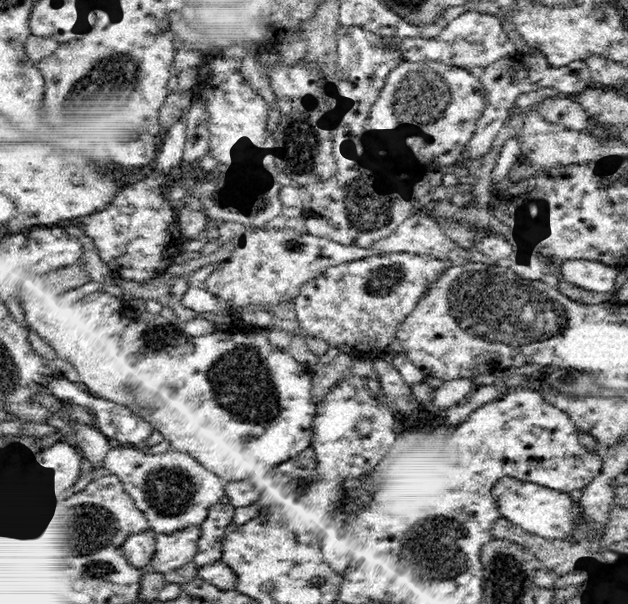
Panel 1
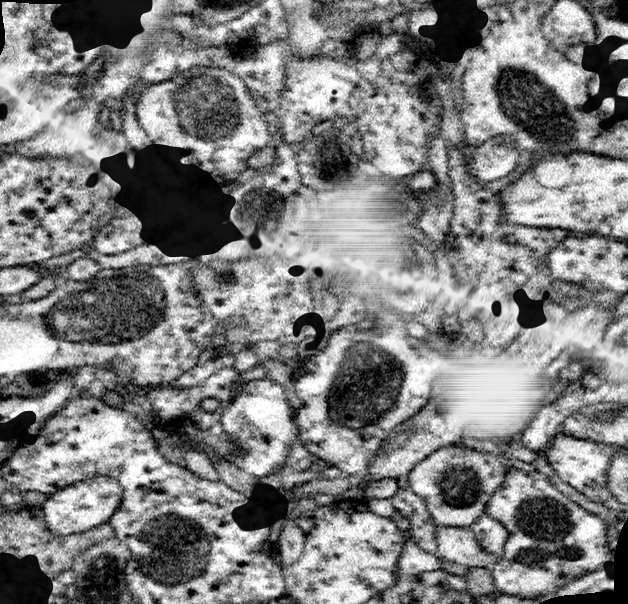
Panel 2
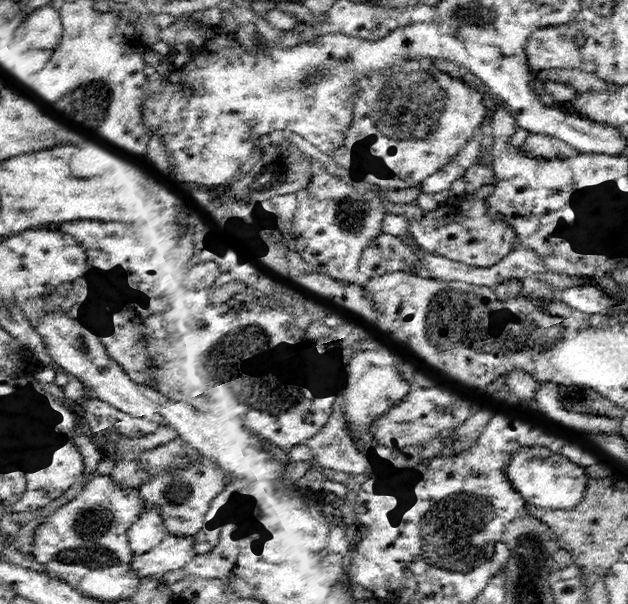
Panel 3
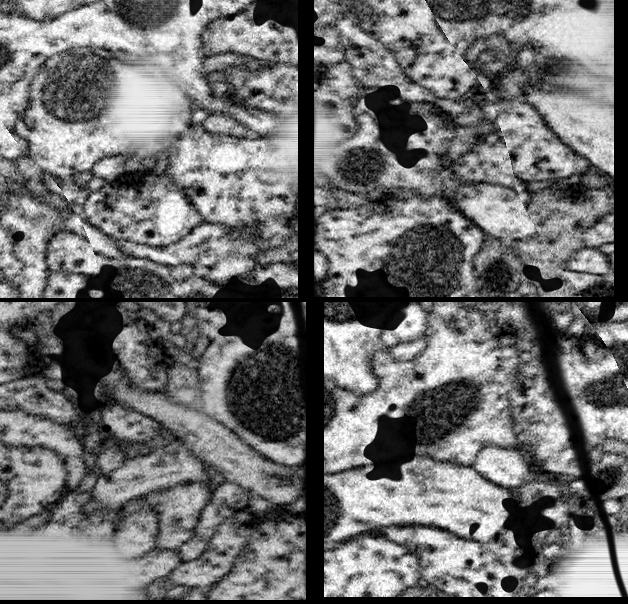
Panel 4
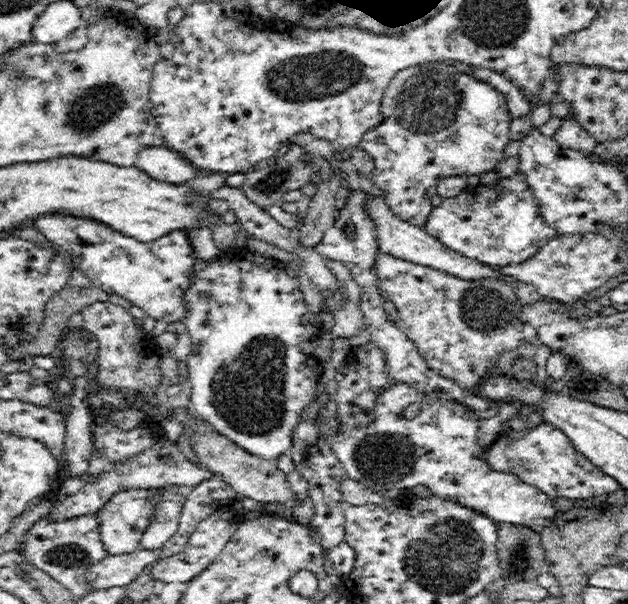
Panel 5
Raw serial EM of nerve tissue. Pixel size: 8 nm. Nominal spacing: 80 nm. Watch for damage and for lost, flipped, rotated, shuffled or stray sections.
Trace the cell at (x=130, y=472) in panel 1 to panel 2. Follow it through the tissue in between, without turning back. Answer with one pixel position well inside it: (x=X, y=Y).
(x=456, y=485)

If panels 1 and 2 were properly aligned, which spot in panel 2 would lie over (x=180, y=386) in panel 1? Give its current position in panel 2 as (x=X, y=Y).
(x=428, y=386)

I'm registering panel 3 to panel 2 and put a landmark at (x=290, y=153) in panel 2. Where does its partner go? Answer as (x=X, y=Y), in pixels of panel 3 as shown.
(x=323, y=155)

